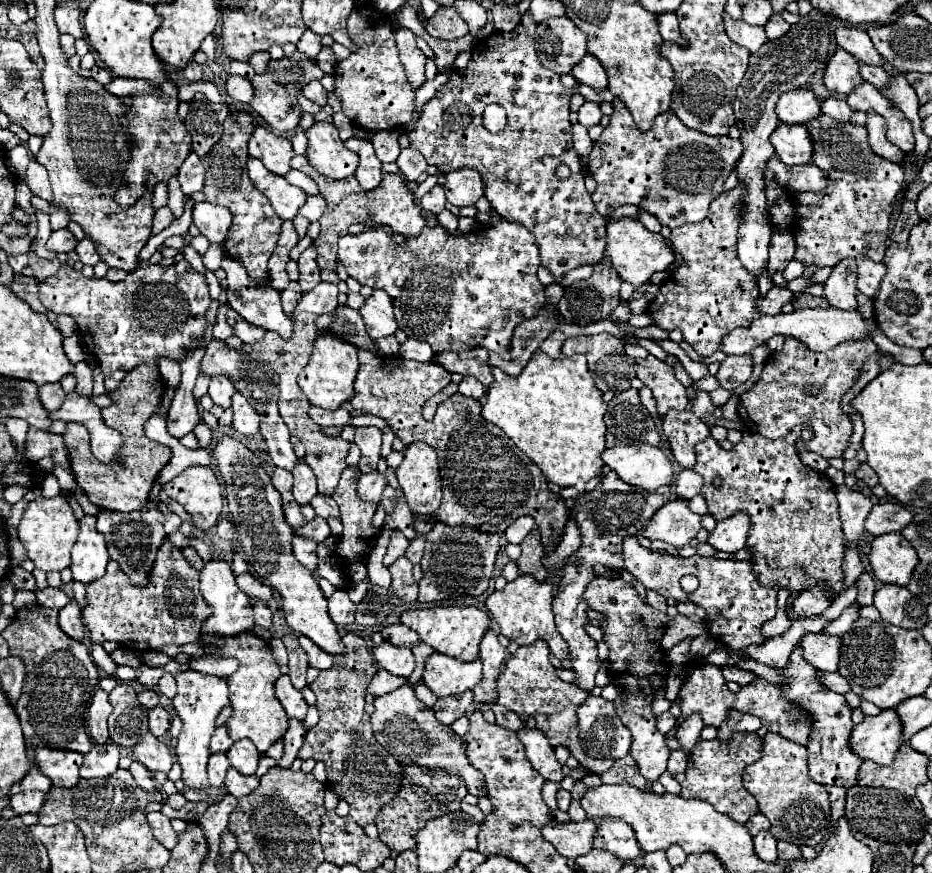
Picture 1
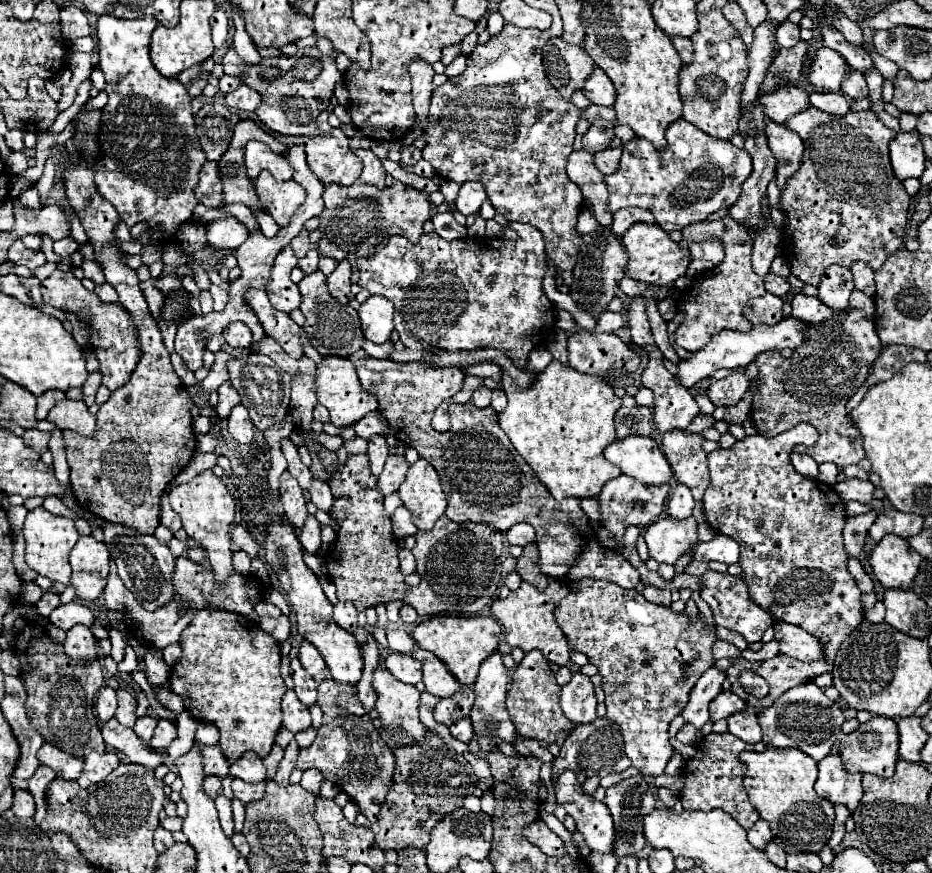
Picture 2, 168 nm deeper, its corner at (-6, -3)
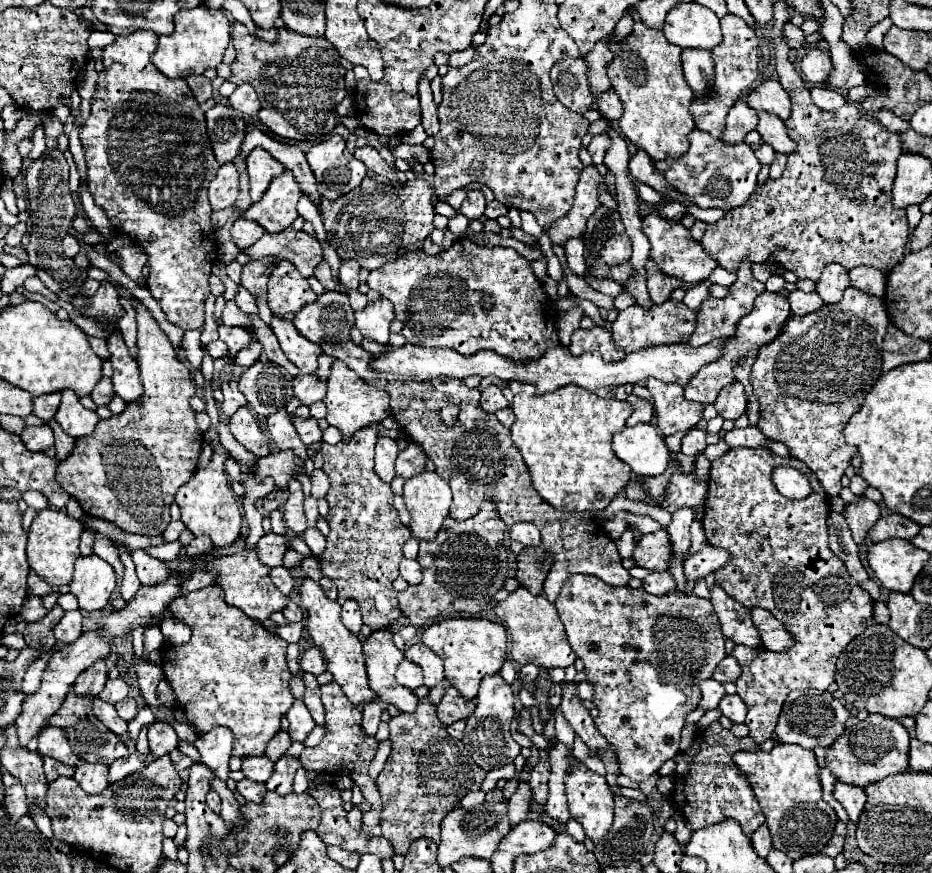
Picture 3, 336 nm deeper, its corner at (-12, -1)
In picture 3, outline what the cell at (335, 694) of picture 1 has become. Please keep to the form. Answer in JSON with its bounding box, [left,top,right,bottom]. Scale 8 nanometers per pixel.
[300,681,382,815]

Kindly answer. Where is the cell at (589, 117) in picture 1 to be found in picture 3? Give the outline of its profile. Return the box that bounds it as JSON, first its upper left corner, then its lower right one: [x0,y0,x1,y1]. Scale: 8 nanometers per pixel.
[588,135,610,165]

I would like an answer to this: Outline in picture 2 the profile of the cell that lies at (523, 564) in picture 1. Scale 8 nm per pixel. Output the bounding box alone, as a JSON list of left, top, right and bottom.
[516,543,548,591]

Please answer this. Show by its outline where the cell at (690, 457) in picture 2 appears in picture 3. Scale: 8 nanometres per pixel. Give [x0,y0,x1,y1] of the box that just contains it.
[660,463,706,513]

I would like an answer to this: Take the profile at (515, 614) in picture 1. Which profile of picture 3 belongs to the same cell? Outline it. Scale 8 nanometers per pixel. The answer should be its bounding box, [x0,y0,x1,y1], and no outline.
[494,587,576,669]

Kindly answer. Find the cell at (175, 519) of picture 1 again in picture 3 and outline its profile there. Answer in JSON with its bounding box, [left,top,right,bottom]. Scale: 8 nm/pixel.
[162,521,184,543]

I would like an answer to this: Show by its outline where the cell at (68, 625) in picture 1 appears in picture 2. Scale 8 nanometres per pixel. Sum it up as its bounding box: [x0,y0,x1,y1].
[64,625,98,663]

